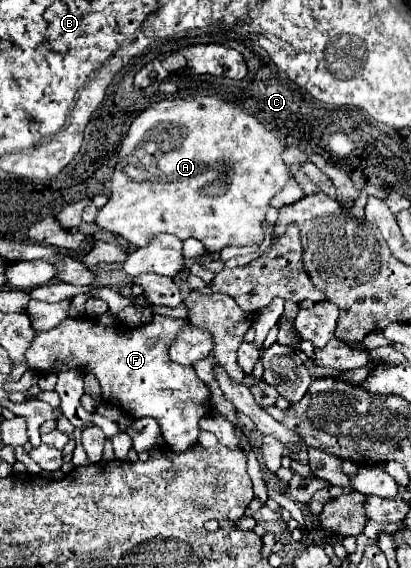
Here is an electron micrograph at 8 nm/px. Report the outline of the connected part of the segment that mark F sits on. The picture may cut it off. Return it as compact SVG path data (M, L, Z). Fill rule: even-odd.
M161 314L155 316L153 324L143 324L133 330L123 326L105 328L95 320L67 318L49 332L37 332L27 352L27 364L41 374L91 368L101 384L105 402L119 406L123 414L133 418L155 418L161 426L165 444L177 452L185 452L185 448L197 444L201 432L197 424L199 418L209 414L209 390L205 382L199 380L193 366L181 366L169 360L167 348L181 328L181 318Z

